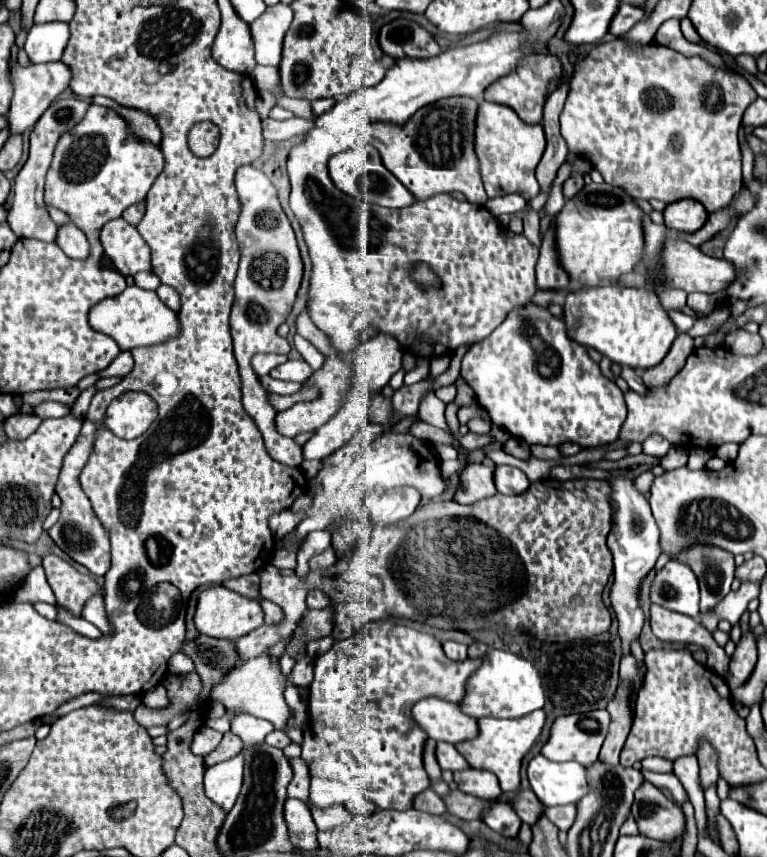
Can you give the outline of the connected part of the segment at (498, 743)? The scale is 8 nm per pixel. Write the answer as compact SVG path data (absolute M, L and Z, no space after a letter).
M536 710L522 718L480 718L478 736L474 740L456 744L456 748L470 766L494 772L504 792L516 792L520 786L520 762L526 756L526 752L532 748L532 744L538 740L542 726L544 726L542 710Z

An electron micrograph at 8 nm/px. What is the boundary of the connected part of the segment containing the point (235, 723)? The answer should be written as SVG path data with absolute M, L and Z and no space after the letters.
M240 714L232 720L232 732L244 740L244 748L258 746L264 742L264 736L270 734L274 726L262 718L254 718L250 714Z

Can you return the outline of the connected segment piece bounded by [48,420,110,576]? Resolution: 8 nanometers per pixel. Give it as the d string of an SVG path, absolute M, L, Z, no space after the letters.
M86 420L78 440L74 442L72 450L64 458L64 466L62 466L62 472L60 472L60 478L56 484L56 494L62 500L60 518L48 530L48 534L56 542L56 546L60 546L72 560L86 566L92 574L104 576L110 568L110 538L106 536L106 530L102 528L102 522L98 520L98 516L92 512L90 500L84 496L84 490L80 488L80 482L78 482L78 476L80 476L80 472L82 472L82 468L84 468L84 464L92 452L92 442L94 442L94 432L96 432L94 428L96 426Z

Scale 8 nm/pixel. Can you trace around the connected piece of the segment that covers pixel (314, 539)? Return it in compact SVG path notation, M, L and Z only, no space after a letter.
M328 530L310 532L308 538L306 538L306 542L304 542L304 546L302 546L302 550L298 552L298 568L296 568L296 572L300 576L304 576L308 572L308 560L310 560L310 556L322 552L328 546L330 546L330 532Z

